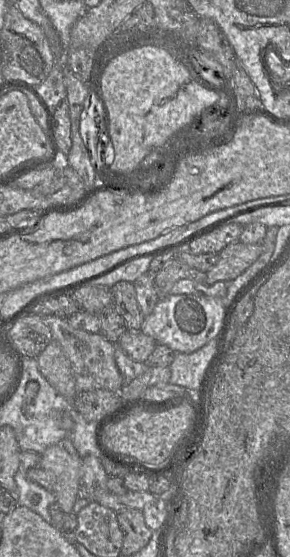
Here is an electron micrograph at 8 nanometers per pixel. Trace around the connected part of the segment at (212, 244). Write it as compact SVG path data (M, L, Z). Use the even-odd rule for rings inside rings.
M225 224L188 244L189 252L195 255L220 253L226 246L238 241L242 231L243 226L240 224Z

